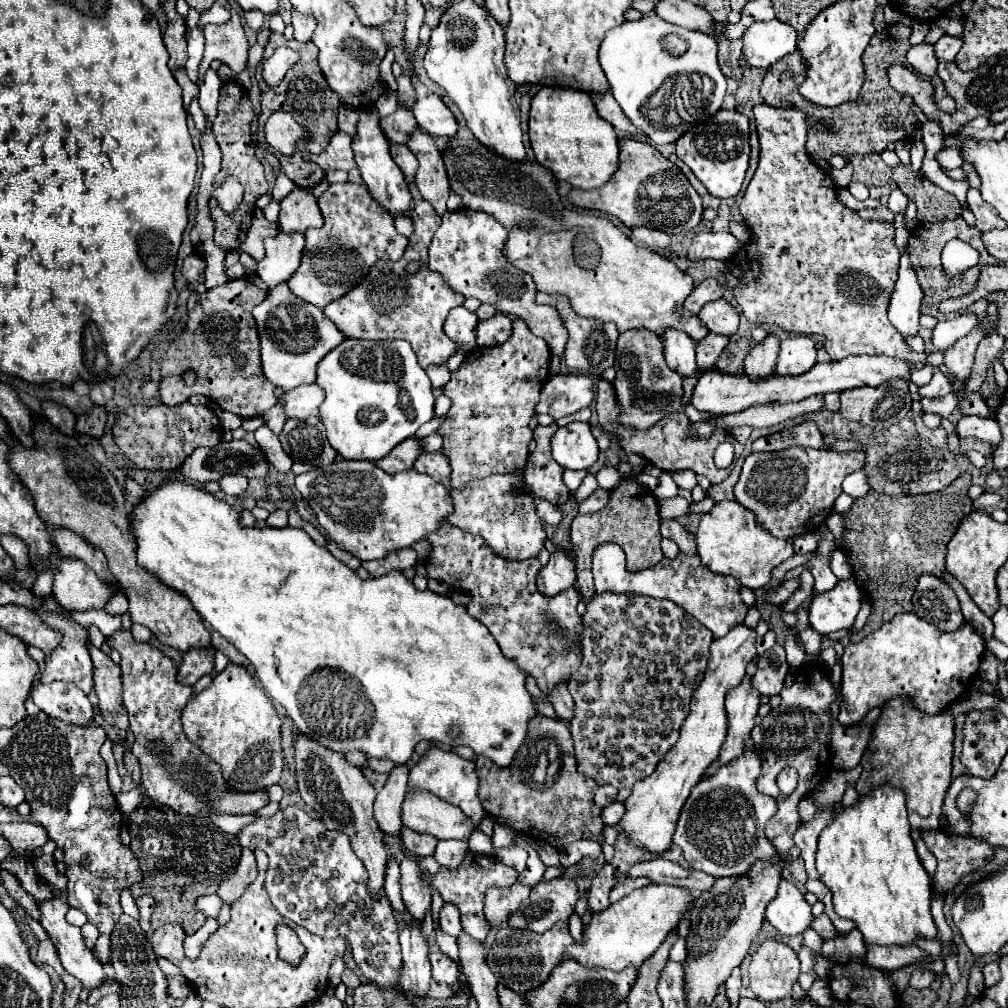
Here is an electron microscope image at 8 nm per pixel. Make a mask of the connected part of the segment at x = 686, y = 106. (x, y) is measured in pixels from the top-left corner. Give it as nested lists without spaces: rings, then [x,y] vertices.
[[[650,14],[636,22],[624,22],[620,28],[608,32],[598,56],[600,66],[610,82],[610,90],[624,114],[632,120],[632,124],[642,128],[654,144],[668,144],[680,138],[680,134],[688,132],[692,124],[698,124],[720,110],[726,94],[726,78],[718,68],[716,54],[718,44],[710,36],[680,28]]]

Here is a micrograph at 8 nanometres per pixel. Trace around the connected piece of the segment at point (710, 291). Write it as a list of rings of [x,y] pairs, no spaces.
[[[706,278],[702,284],[694,286],[692,294],[684,300],[684,310],[692,312],[692,314],[698,314],[700,308],[706,302],[712,302],[712,300],[722,298],[722,292],[724,292],[724,288],[714,278]]]

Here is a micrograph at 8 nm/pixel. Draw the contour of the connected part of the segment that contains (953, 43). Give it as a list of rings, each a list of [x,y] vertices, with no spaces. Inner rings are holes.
[[[942,36],[936,44],[934,44],[934,50],[936,50],[936,58],[938,60],[944,60],[944,62],[952,62],[958,54],[962,46],[962,40],[960,38],[954,38],[954,36]]]

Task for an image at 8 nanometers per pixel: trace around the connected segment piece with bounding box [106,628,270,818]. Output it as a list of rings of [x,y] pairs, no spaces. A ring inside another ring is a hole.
[[[120,628],[112,636],[108,636],[106,644],[110,648],[118,650],[122,656],[120,668],[122,668],[122,684],[124,684],[124,706],[128,710],[130,730],[134,732],[134,738],[136,738],[136,742],[132,746],[132,754],[140,760],[141,767],[141,785],[131,791],[119,792],[115,795],[118,808],[123,815],[128,816],[134,811],[142,802],[144,794],[152,796],[154,800],[162,802],[164,806],[172,808],[174,812],[188,814],[188,816],[204,816],[204,818],[210,818],[212,814],[252,814],[252,812],[258,812],[260,808],[264,808],[266,804],[270,804],[270,796],[266,790],[254,790],[254,792],[234,790],[224,780],[220,764],[214,762],[210,756],[206,756],[200,746],[196,746],[194,742],[188,740],[188,736],[182,730],[180,716],[182,716],[182,710],[186,708],[186,704],[194,698],[194,688],[178,682],[178,678],[176,678],[178,668],[164,652],[160,652],[152,644],[136,642],[134,636],[130,634],[130,630],[124,630],[124,628]]]

